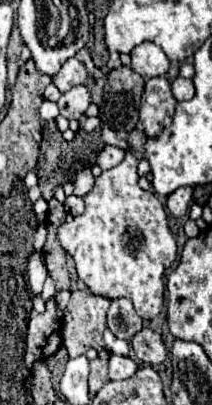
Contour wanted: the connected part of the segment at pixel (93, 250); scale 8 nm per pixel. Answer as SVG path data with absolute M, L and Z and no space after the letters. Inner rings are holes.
M103 128L101 136L107 144L119 146L125 158L119 166L103 170L101 176L95 178L93 190L83 196L85 212L75 216L67 226L59 226L57 238L75 260L77 276L93 294L109 300L131 298L141 318L155 318L163 308L163 276L177 258L177 242L159 198L139 188L139 160L131 154L129 144L117 138L109 128Z

